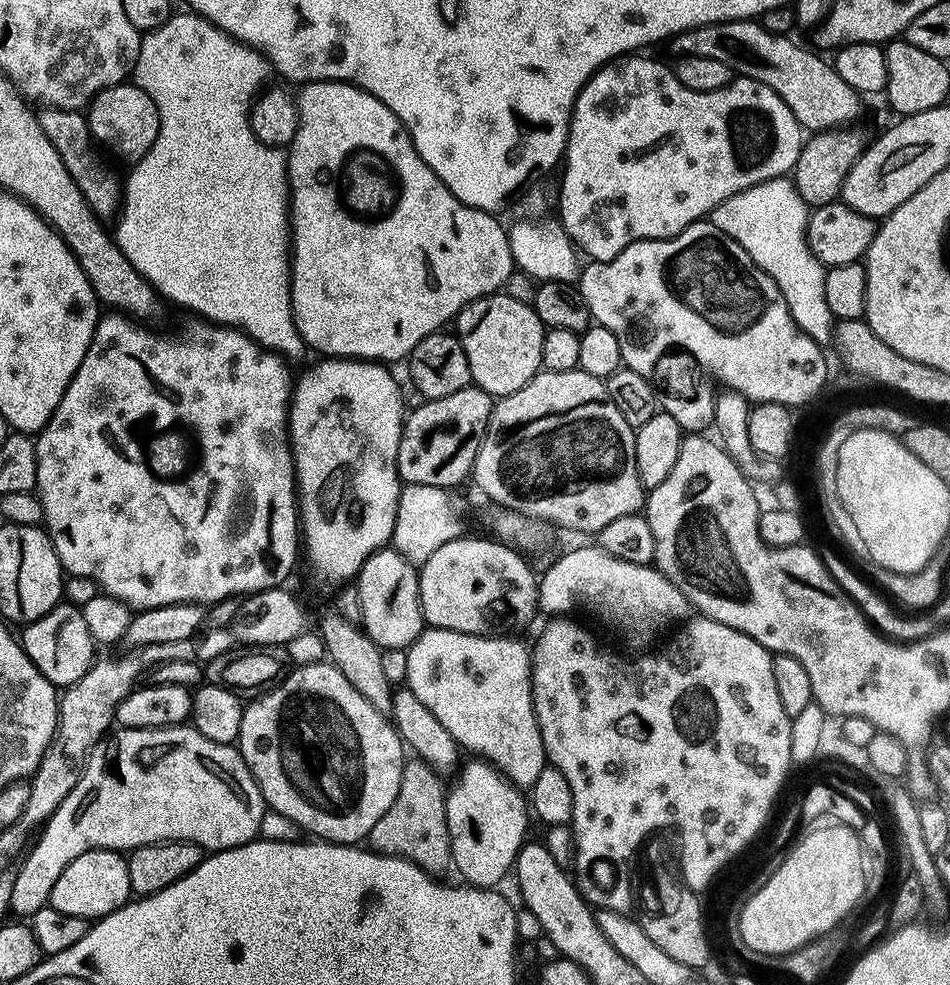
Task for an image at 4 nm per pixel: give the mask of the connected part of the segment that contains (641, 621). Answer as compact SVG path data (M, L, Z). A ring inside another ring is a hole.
M598 546L592 548L572 548L564 552L539 577L539 611L548 614L572 614L575 608L585 608L596 616L601 616L608 624L613 624L632 644L651 645L656 635L667 624L675 625L689 615L690 605L682 594L682 590L674 582L670 582L652 564L635 564L622 562L622 558L614 558L614 554L606 554Z

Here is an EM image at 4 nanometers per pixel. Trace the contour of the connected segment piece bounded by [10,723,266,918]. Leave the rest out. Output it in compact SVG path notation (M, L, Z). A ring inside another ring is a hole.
M187 723L175 724L169 728L117 727L105 734L94 745L92 753L88 756L88 761L84 764L83 770L80 771L80 777L74 786L74 790L70 790L70 794L66 794L66 798L56 807L54 814L44 821L39 829L38 835L40 834L40 837L37 838L36 845L32 849L30 849L31 847L27 849L29 852L28 857L24 860L24 865L15 869L14 894L10 894L11 911L15 915L16 912L20 915L17 917L31 918L38 909L45 907L51 901L54 882L58 882L58 874L62 874L62 870L70 862L74 862L74 858L78 858L78 854L86 854L95 848L105 848L111 852L124 854L131 849L141 848L144 844L161 844L167 840L185 840L186 842L194 842L209 853L222 852L226 848L237 848L247 844L249 840L257 839L259 832L256 831L259 830L260 823L264 820L264 812L266 813L264 799L258 790L256 779L250 774L250 770L242 758L239 747L222 742L210 742L210 738L206 738L206 734L198 734L198 730Z

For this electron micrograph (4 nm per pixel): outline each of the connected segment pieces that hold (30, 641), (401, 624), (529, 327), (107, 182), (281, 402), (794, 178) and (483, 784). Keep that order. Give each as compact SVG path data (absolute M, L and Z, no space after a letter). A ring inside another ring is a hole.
M61 602L33 624L23 625L22 643L26 654L51 684L67 686L84 677L94 663L96 643L84 620L81 607Z
M384 547L363 564L356 579L362 610L362 628L382 650L407 649L420 637L426 623L419 594L419 573L400 553Z
M502 290L491 296L479 296L464 307L454 321L454 334L460 339L462 350L466 350L466 362L470 362L472 384L493 398L509 396L514 394L514 390L522 390L522 386L526 386L526 382L530 382L541 371L545 331L546 327L539 320L532 304L518 302L518 298L510 298Z
M47 106L41 107L38 115L46 138L50 138L54 150L58 150L58 158L62 158L62 166L66 166L82 198L86 200L96 216L106 218L111 212L113 215L122 203L122 180L108 169L107 162L100 157L101 149L92 139L87 115L80 110L71 112Z
M108 314L108 315L112 315L112 316L104 316L104 315L101 315L101 316L100 316L100 317L99 317L99 319L97 319L97 321L96 321L96 329L95 329L95 330L94 330L94 334L93 334L93 335L92 335L92 341L91 341L91 342L90 342L90 344L89 344L89 346L88 346L88 349L87 349L87 350L86 350L86 354L85 354L85 355L84 355L84 357L83 357L83 358L82 358L82 362L81 362L81 363L80 363L80 365L79 365L79 366L78 366L78 370L77 370L77 371L76 371L76 373L75 373L75 374L74 374L74 378L73 378L73 379L72 379L72 381L71 381L71 382L69 382L69 383L68 383L68 385L67 385L67 386L66 386L66 394L62 394L62 402L61 402L61 403L60 403L60 404L59 404L59 405L58 405L58 406L57 406L57 407L56 407L56 409L55 409L55 410L54 410L54 414L53 414L53 415L52 415L52 417L51 417L51 418L50 418L50 419L49 419L49 420L48 420L48 425L46 425L46 426L45 426L45 428L41 428L41 429L40 429L40 431L39 431L39 433L38 433L38 435L37 435L37 436L36 436L36 437L35 437L35 441L36 441L36 461L37 461L37 462L38 462L38 474L37 474L37 475L36 475L36 487L35 487L35 489L34 489L34 492L35 492L35 495L37 495L37 496L39 496L39 498L40 498L40 505L41 505L41 506L42 506L42 510L43 510L43 511L44 511L44 522L43 522L43 527L44 527L44 528L45 528L45 529L46 529L46 531L47 531L47 533L48 533L48 536L49 536L49 537L50 537L50 539L51 539L51 540L52 540L52 545L53 545L53 546L54 546L54 550L55 550L55 551L56 551L56 553L57 553L57 554L58 554L58 558L59 558L59 559L60 559L60 565L62 565L62 567L63 567L63 568L64 568L64 571L65 571L65 573L67 573L67 575L68 575L68 576L69 576L69 577L72 577L72 576L85 576L85 578L86 578L86 579L88 579L88 580L93 580L93 582L94 582L94 583L96 583L96 584L101 584L101 586L102 586L102 587L100 587L100 588L101 588L101 589L103 589L103 591L104 591L104 592L105 592L105 593L107 593L107 594L108 594L108 595L109 595L109 596L113 596L113 597L115 597L115 598L116 598L116 599L120 599L120 600L123 600L123 601L124 601L124 602L125 602L125 604L128 604L128 605L129 605L129 607L130 607L130 608L131 608L131 609L132 609L132 610L143 610L143 609L145 609L145 608L157 608L157 607L158 607L158 606L170 606L170 605L171 605L171 604L199 604L199 605L201 605L201 606L211 606L211 605L213 605L213 604L216 604L216 603L218 603L218 601L219 601L219 600L222 600L222 599L226 599L226 598L230 598L230 597L231 597L231 596L238 596L238 597L243 597L243 596L244 596L244 595L245 595L245 594L251 594L251 593L253 593L253 592L261 592L261 591L262 591L262 590L266 590L266 589L267 589L267 588L278 588L278 587L281 587L281 585L283 585L283 584L284 584L284 583L285 583L285 581L284 581L284 579L286 579L286 578L287 578L287 576L288 576L288 575L290 575L290 574L291 574L291 572L292 572L292 571L294 571L294 570L295 570L295 568L296 568L296 548L297 548L297 552L298 552L298 545L299 545L299 544L300 544L300 543L301 543L301 540L302 540L302 524L301 524L301 521L300 521L300 520L299 520L299 519L298 519L298 485L297 485L297 483L296 483L296 469L295 469L295 467L294 467L294 465L293 465L293 462L292 462L292 449L291 449L291 447L290 447L290 437L289 437L289 435L288 435L288 433L287 433L287 431L286 431L286 425L287 425L287 423L288 423L288 409L289 409L289 407L290 407L290 397L291 397L291 395L292 395L292 393L293 393L293 391L294 391L294 380L293 380L293 377L291 377L291 378L290 378L290 377L288 377L288 368L287 368L287 366L288 366L288 367L289 367L289 365L288 365L288 364L287 364L287 363L286 363L286 360L285 360L285 357L283 357L283 356L278 356L278 355L276 355L276 353L274 353L274 352L270 352L270 351L268 351L268 349L267 349L267 348L262 348L262 347L260 347L260 345L258 345L258 344L255 344L255 343L254 343L254 342L253 342L253 340L251 340L251 339L249 339L249 337L248 337L248 336L247 336L247 335L245 335L245 333L244 333L244 332L240 332L240 331L238 331L238 330L237 330L237 329L236 329L236 328L226 328L226 327L223 327L223 326L221 326L221 325L218 325L218 324L214 324L214 323L211 323L211 322L205 322L205 321L204 321L204 320L203 320L203 319L200 319L200 318L196 318L196 319L193 319L193 321L194 321L194 322L193 322L193 324L188 324L188 325L186 325L186 326L185 326L185 328L184 328L184 336L159 336L159 334L158 334L158 333L156 333L156 332L151 332L151 330L150 330L150 329L148 329L148 328L143 328L143 326L145 326L145 325L144 325L144 324L143 324L143 323L140 323L140 322L137 322L137 321L136 321L136 320L135 320L135 319L132 319L132 318L129 318L129 317L128 317L128 316L127 316L127 315L124 315L124 314Z
M856 126L832 128L829 132L817 132L805 139L790 179L809 209L821 208L839 197L846 182L846 174L850 174L854 162L862 155L865 147L866 139Z
M472 758L472 760L467 764L467 762L461 763L459 765L458 771L455 773L454 779L456 781L450 784L447 789L446 795L444 797L444 809L446 810L446 826L448 827L448 833L450 834L450 850L452 851L452 868L455 871L460 871L460 876L465 885L471 886L473 888L487 888L489 890L495 889L500 886L500 883L504 880L504 875L511 873L513 871L516 856L520 853L520 847L526 843L526 837L524 836L528 832L528 816L530 820L530 804L526 799L525 793L521 789L517 788L515 784L510 783L506 777L503 776L497 768L493 768L487 760L482 760L479 758Z

